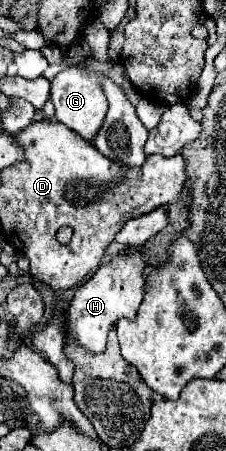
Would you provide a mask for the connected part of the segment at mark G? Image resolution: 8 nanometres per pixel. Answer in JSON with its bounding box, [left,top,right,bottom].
[51,67,107,141]

